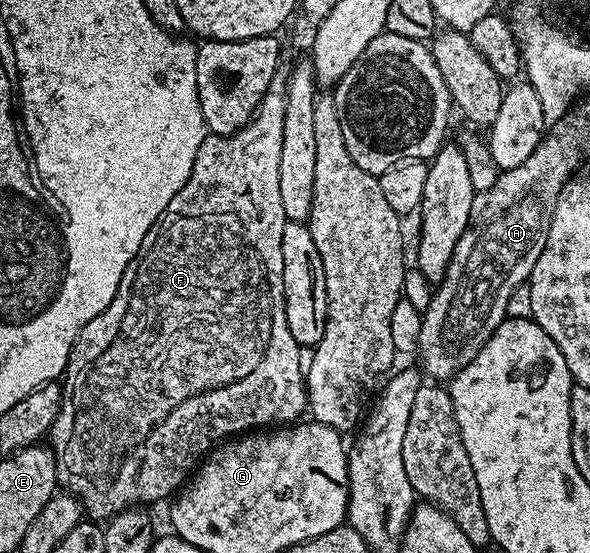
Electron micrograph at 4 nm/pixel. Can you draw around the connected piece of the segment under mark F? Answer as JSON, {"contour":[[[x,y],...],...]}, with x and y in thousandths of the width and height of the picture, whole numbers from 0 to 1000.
{"contour":[[[473,118],[458,148],[458,163],[441,183],[422,222],[392,244],[351,242],[339,269],[332,269],[332,291],[319,327],[302,344],[298,356],[285,363],[278,385],[263,400],[258,414],[251,414],[231,467],[210,486],[190,544],[171,566],[156,573],[142,595],[136,595],[122,624],[108,684],[102,693],[105,731],[95,747],[95,761],[85,772],[81,807],[92,823],[100,882],[131,899],[141,926],[154,940],[178,942],[214,917],[256,913],[266,902],[286,904],[317,872],[319,861],[337,843],[339,832],[364,807],[366,797],[408,788],[425,776],[451,776],[456,765],[469,758],[478,769],[497,767],[510,759],[520,741],[515,642],[495,609],[495,595],[488,595],[481,537],[478,445],[481,407],[488,398],[481,369],[475,363],[475,269],[481,264],[481,197],[485,150],[490,143],[492,121]]]}

